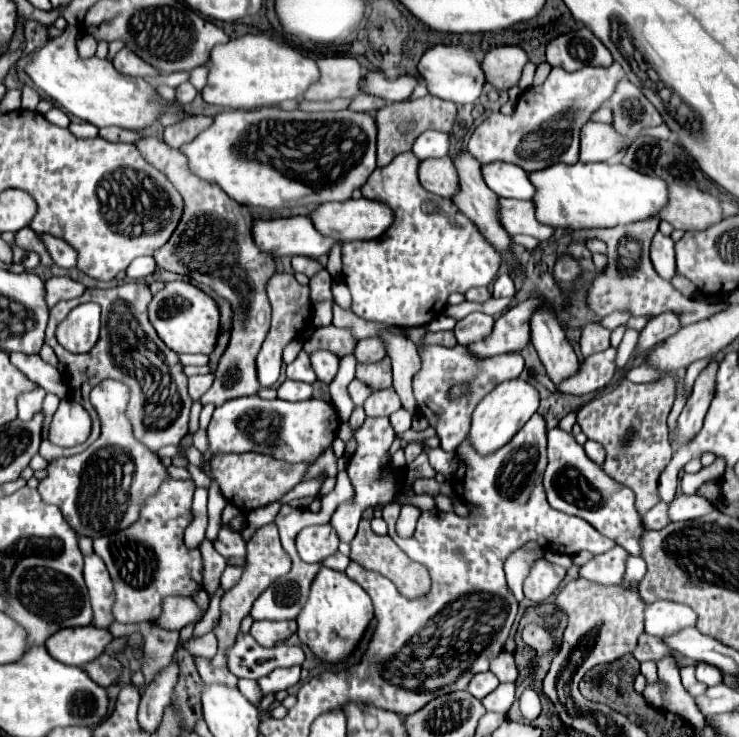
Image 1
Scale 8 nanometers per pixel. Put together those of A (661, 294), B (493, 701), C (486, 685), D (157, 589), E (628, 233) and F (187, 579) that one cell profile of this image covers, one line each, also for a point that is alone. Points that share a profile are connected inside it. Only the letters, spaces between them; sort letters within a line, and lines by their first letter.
A E
B
C
D F

